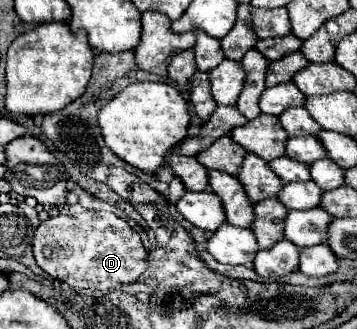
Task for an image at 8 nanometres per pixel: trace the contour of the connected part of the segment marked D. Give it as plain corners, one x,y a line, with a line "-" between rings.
110,211
62,213
42,221
32,239
36,263
50,277
74,289
110,291
124,283
134,283
146,271
146,249
138,233

